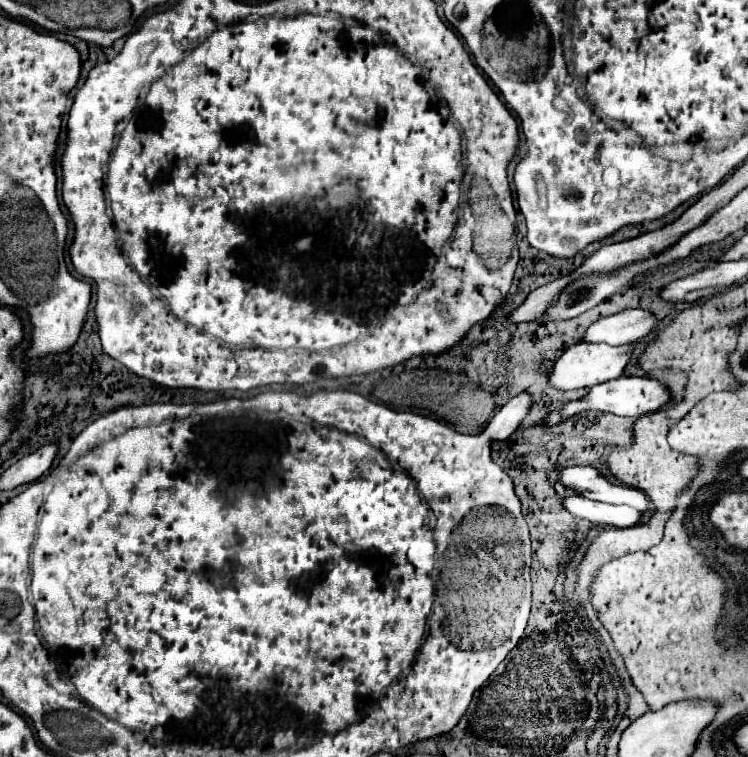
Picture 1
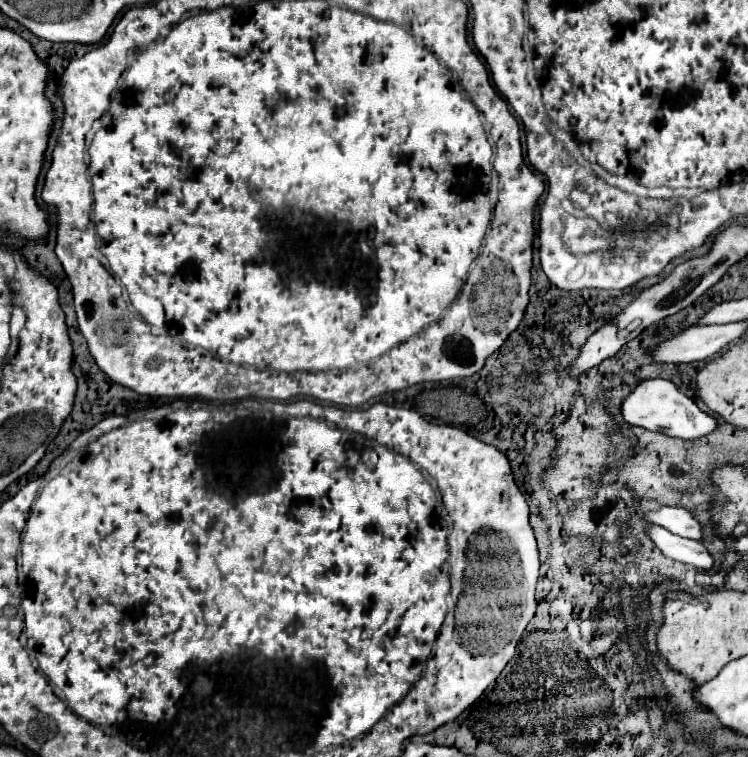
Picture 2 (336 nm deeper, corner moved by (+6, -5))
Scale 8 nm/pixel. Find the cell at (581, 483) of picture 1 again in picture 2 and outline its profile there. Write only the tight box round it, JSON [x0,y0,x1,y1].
[644,508,704,540]

